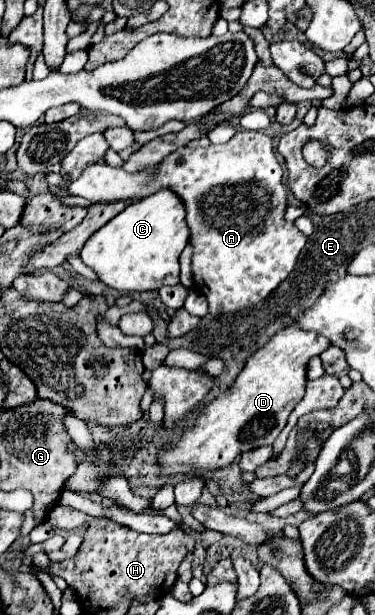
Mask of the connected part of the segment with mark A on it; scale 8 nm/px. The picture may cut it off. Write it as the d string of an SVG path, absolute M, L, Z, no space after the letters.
M238 130L226 144L210 144L208 148L178 148L160 162L160 168L152 176L128 174L116 170L106 162L88 164L80 178L70 184L70 194L82 196L90 202L114 202L124 198L146 198L160 188L172 188L182 198L188 214L186 222L190 226L190 240L194 244L192 254L192 280L194 288L206 296L210 314L234 314L238 310L250 308L262 298L266 298L294 268L300 250L304 248L306 236L284 220L286 210L286 190L282 186L282 168L274 156L272 138L262 132Z

